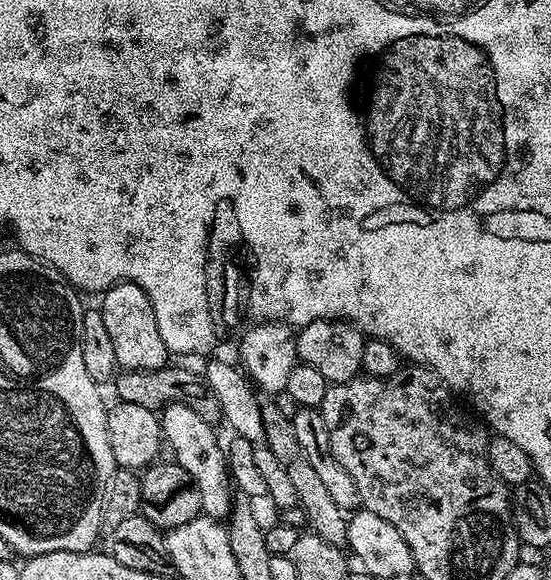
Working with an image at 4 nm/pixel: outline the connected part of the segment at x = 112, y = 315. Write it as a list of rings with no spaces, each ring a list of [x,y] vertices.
[[[121,281],[102,291],[101,309],[105,328],[113,340],[119,366],[124,371],[157,370],[166,367],[169,355],[165,340],[161,340],[161,328],[157,328],[157,316],[153,316],[153,304],[143,289],[132,282]]]

